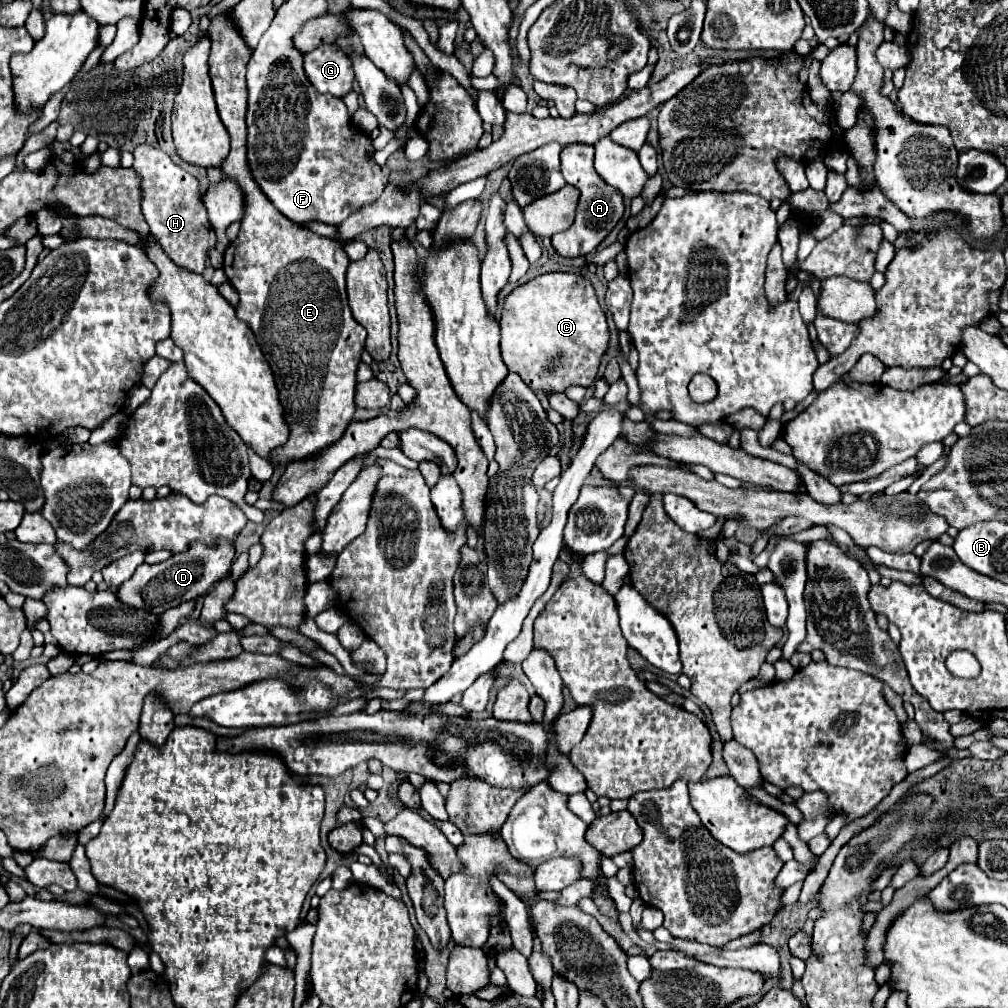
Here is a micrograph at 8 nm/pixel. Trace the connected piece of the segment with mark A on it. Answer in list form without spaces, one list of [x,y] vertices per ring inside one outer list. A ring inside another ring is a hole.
[[[575,143],[575,145],[563,147],[561,171],[563,171],[565,181],[581,191],[581,197],[579,197],[579,207],[577,207],[577,217],[575,217],[573,227],[569,227],[567,231],[555,233],[551,241],[557,255],[561,257],[585,257],[597,249],[597,245],[609,235],[609,231],[623,217],[623,209],[625,209],[623,197],[621,193],[617,193],[617,189],[613,189],[611,185],[605,185],[605,181],[597,177],[597,171],[593,169],[593,147],[589,145]]]

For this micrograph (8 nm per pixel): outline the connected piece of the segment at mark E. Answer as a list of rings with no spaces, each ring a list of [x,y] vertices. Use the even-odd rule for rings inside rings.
[[[231,9],[215,15],[207,31],[211,39],[209,75],[213,81],[213,93],[215,93],[219,117],[231,135],[231,151],[221,171],[227,177],[235,179],[243,187],[243,193],[245,193],[245,215],[241,221],[241,231],[239,231],[239,237],[225,249],[223,271],[239,293],[237,317],[251,327],[261,351],[265,353],[275,373],[279,399],[285,409],[287,425],[291,429],[289,441],[283,447],[273,451],[271,463],[277,465],[285,461],[297,461],[297,459],[311,457],[313,453],[319,453],[321,449],[325,449],[325,445],[331,445],[333,441],[341,439],[341,435],[345,433],[355,413],[355,401],[353,401],[355,385],[357,385],[355,371],[361,361],[361,353],[365,349],[367,331],[353,319],[349,303],[347,303],[345,271],[349,265],[349,257],[343,251],[341,243],[335,239],[315,235],[299,227],[297,223],[291,223],[257,189],[257,183],[253,181],[253,177],[249,177],[249,165],[245,165],[245,93],[247,93],[245,67],[247,67],[247,61],[251,59],[253,49],[241,37],[241,31],[233,23],[229,11]]]

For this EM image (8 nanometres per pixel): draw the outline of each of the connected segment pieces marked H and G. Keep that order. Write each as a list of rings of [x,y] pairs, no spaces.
[[[139,145],[135,151],[135,163],[133,169],[141,175],[143,183],[143,215],[151,227],[151,233],[155,241],[161,245],[165,255],[181,269],[203,273],[207,251],[209,247],[215,247],[215,233],[209,225],[207,211],[199,199],[199,183],[193,175],[183,171],[181,167],[173,165],[169,155],[157,147],[151,145]]]
[[[321,45],[303,55],[303,69],[319,93],[345,97],[353,89],[355,73],[351,59],[339,45]]]

